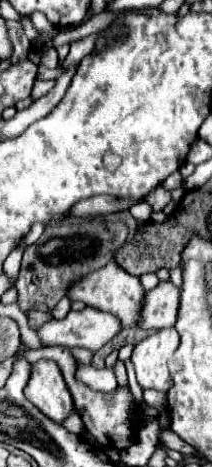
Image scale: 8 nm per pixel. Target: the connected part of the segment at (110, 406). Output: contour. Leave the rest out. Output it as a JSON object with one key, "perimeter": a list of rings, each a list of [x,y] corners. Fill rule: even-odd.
{"perimeter":[[[65,347],[27,349],[27,361],[29,361],[29,363],[31,363],[31,361],[39,361],[39,359],[55,359],[55,361],[57,361],[57,365],[59,365],[59,369],[61,369],[61,373],[63,373],[63,377],[65,377],[65,383],[67,383],[67,387],[69,387],[69,391],[71,391],[73,405],[75,405],[75,413],[79,413],[85,429],[99,439],[101,447],[127,449],[129,445],[135,443],[135,431],[129,429],[127,421],[133,419],[133,417],[137,417],[137,415],[135,415],[137,409],[135,409],[135,405],[131,403],[133,397],[131,397],[131,393],[129,393],[127,387],[125,387],[125,389],[119,389],[119,387],[117,387],[115,393],[99,394],[98,392],[92,392],[88,386],[76,380],[75,371],[77,369],[77,362],[70,350],[65,349]],[[95,431],[99,431],[99,435],[97,435]]]}

